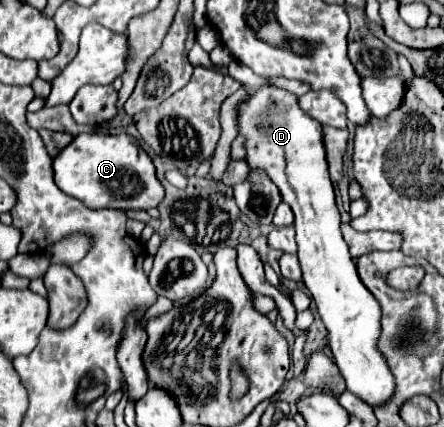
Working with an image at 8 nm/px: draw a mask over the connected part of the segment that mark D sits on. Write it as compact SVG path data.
M272 84L250 90L248 102L236 110L246 150L244 160L248 162L250 172L264 170L268 178L276 182L282 200L296 216L294 228L304 284L310 290L318 314L328 330L330 350L346 380L346 388L366 404L378 406L394 394L394 378L378 350L382 312L372 292L360 282L348 244L340 234L340 212L336 208L334 188L328 176L322 124L300 110L298 98L292 92Z

